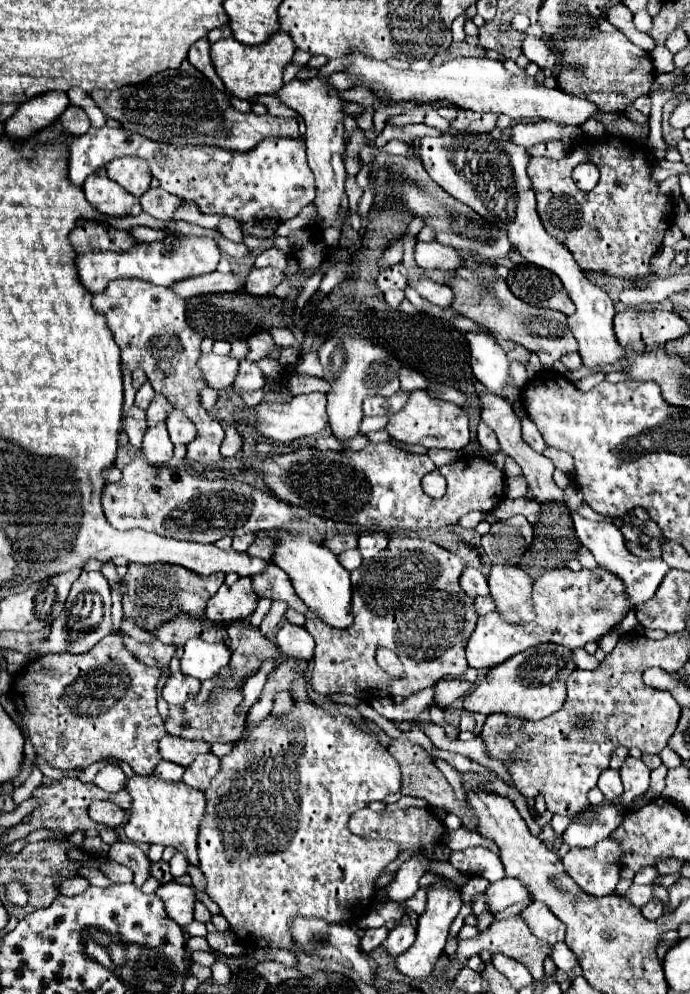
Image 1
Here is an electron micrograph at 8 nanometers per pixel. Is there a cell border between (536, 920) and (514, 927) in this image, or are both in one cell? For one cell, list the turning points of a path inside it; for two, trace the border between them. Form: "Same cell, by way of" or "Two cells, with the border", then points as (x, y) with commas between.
Two cells, with the border (519, 915), (526, 922), (526, 925), (528, 925), (529, 930), (538, 939), (540, 939), (540, 941), (543, 941), (545, 944), (548, 944), (550, 953)

